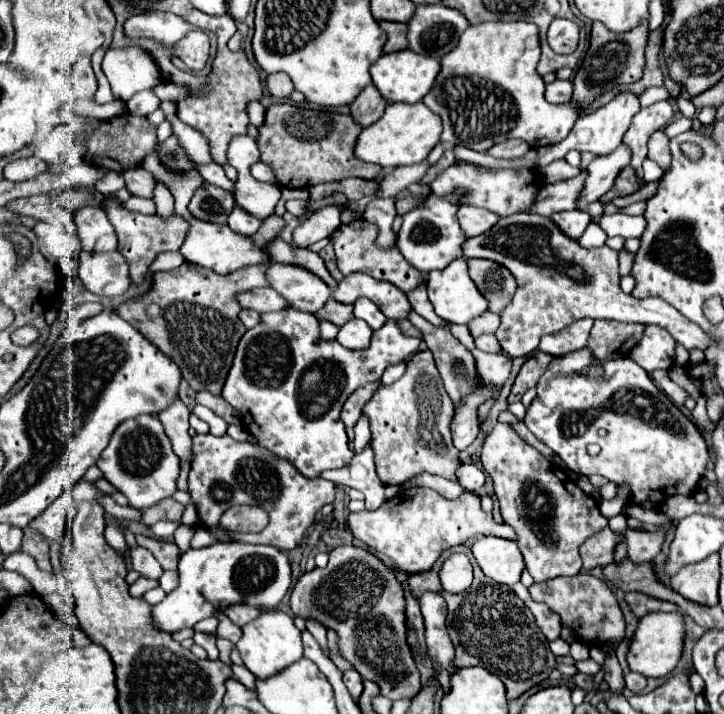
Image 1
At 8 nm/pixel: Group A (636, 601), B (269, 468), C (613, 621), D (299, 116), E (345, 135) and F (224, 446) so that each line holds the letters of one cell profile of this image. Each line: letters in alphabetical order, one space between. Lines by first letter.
A
B F
C
D E

